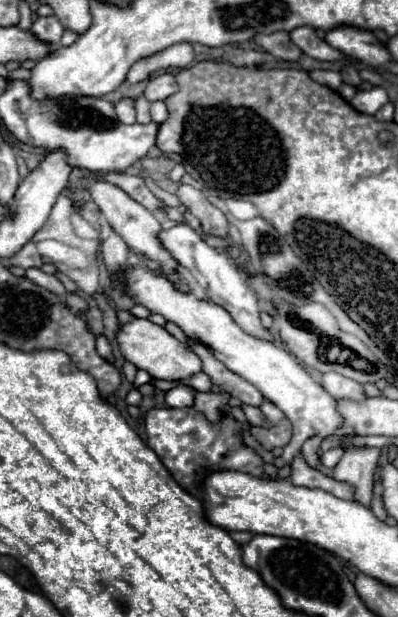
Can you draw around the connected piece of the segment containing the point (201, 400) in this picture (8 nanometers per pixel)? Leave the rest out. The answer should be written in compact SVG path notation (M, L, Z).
M197 392L195 394L195 408L207 416L207 420L215 422L219 420L221 406L225 406L229 400L229 394L213 394L213 392Z

